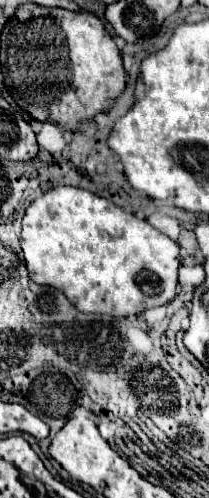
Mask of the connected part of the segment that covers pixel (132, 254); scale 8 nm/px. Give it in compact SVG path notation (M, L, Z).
M58 186L36 198L24 214L20 238L30 278L36 284L60 288L80 312L130 316L154 306L162 306L176 296L180 266L178 244L150 226L146 220L124 212L110 200L100 198L88 190Z

